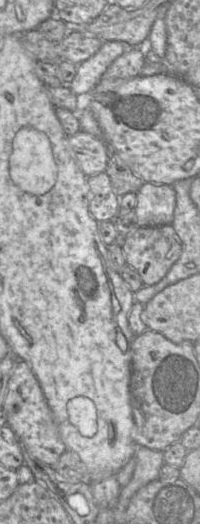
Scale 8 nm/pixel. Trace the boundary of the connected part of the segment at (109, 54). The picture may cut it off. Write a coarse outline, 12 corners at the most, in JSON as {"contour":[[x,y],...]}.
{"contour":[[104,42],[77,65],[68,84],[77,96],[88,96],[112,62],[129,46]]}

